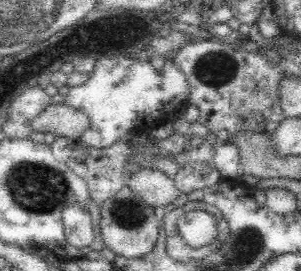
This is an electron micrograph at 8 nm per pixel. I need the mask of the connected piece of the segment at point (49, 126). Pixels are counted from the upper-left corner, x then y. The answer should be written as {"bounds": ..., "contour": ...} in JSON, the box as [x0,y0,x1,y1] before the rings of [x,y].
{"bounds":[31,103,89,139],"contour":[[[51,103],[37,119],[33,120],[31,129],[38,132],[49,132],[56,137],[79,139],[89,128],[87,114],[65,103]]]}

